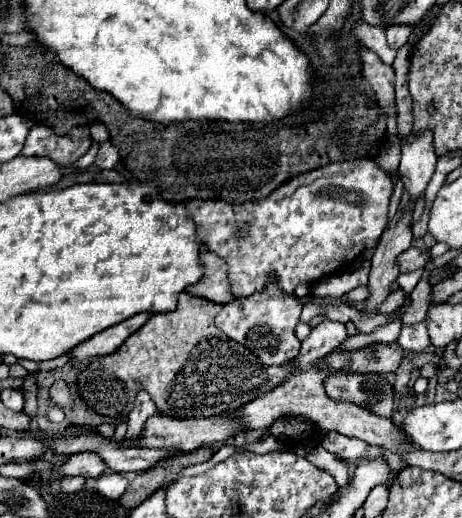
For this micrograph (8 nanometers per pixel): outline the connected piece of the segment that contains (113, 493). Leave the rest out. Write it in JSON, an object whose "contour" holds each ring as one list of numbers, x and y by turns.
{"contour":[[113,472,113,474,107,474,107,476,101,476,99,480,87,480,87,488,89,490,95,490,99,494,103,494,105,498,109,500,119,500,127,488,127,478]]}

